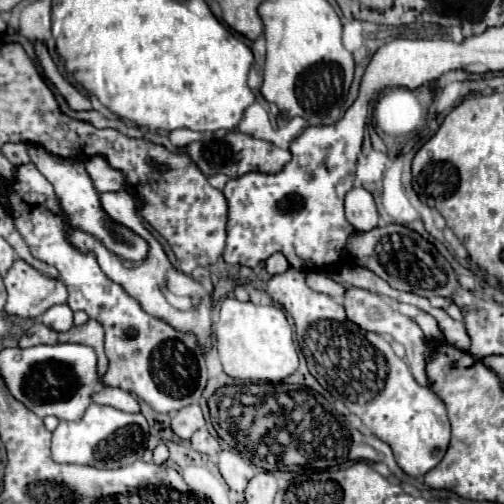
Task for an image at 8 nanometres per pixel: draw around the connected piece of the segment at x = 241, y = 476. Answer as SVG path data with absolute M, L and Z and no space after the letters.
M225 449L219 453L219 473L233 491L245 491L255 471L257 467L247 457L241 457L237 451Z

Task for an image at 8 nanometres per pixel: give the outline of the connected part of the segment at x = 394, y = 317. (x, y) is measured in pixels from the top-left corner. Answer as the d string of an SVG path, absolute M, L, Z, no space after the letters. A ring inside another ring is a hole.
M351 287L351 295L347 295L347 299L343 299L343 305L345 305L345 311L347 311L347 317L353 321L353 323L359 323L359 327L363 327L365 331L375 331L379 335L391 335L397 343L401 343L405 349L407 349L407 363L411 367L411 373L415 377L415 381L423 387L427 387L427 373L425 373L425 367L427 367L427 361L433 353L433 347L429 343L429 339L423 335L421 327L407 315L399 313L397 309L393 309L389 305L389 301L385 301L381 295L375 295L371 291L365 291L365 289L357 289L357 287Z

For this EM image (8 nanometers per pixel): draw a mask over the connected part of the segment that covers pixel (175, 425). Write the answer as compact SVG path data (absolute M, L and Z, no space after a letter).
M187 405L171 413L171 429L181 439L191 439L191 435L203 425L205 425L205 419L199 405Z

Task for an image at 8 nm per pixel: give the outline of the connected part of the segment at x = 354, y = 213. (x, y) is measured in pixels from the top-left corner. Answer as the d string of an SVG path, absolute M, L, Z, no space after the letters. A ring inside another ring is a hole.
M353 187L345 195L345 217L355 231L371 231L377 227L377 207L373 195L363 187Z

